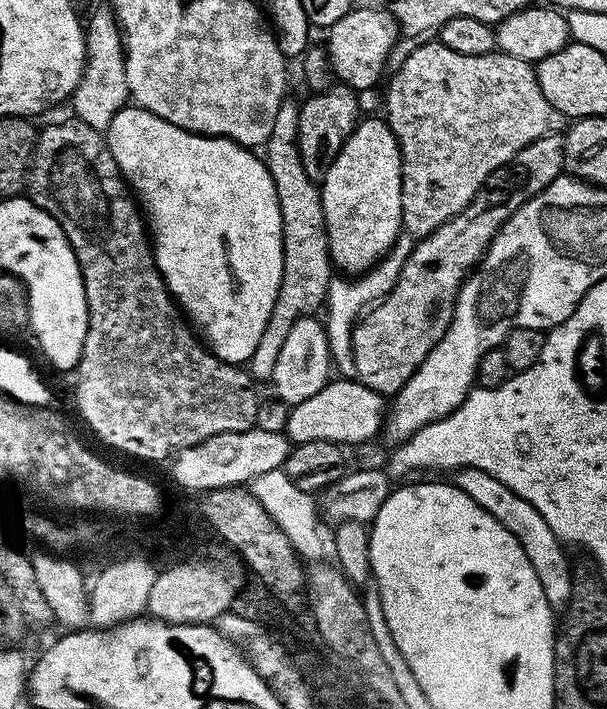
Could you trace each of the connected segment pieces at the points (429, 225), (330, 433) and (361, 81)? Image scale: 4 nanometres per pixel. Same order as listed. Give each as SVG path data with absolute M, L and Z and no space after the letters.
M439 42L423 44L415 48L406 58L406 62L402 62L402 66L395 69L391 75L392 81L388 84L388 92L386 90L386 110L388 108L386 122L392 127L392 133L396 135L396 140L400 144L402 218L404 219L402 228L407 235L413 238L428 236L434 230L438 230L438 226L442 226L447 220L454 218L472 201L474 194L478 194L478 190L484 185L486 178L490 178L490 174L494 174L494 170L498 170L506 162L510 162L510 158L514 158L514 154L518 154L518 150L530 146L530 142L549 135L555 129L552 127L558 122L561 123L562 120L560 112L554 110L554 106L550 106L550 102L546 102L546 94L542 94L542 86L538 86L535 67L527 60L514 58L499 50L475 56L474 54L458 54L458 50L450 50L445 44Z
M336 378L311 398L290 408L285 435L293 443L334 441L341 446L372 439L380 430L384 418L385 397L370 390L356 379Z
M358 6L343 15L338 22L332 24L328 29L327 36L326 51L331 58L332 68L336 72L337 79L345 87L357 92L362 89L377 87L382 72L386 70L388 56L392 52L392 47L399 39L399 28L397 20L391 16L389 11L385 9L382 11L378 8L360 8Z

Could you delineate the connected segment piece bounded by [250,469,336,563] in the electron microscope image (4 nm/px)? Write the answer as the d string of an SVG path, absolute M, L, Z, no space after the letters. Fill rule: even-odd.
M283 469L268 471L252 481L250 490L263 508L275 520L275 524L290 539L303 561L329 563L336 557L335 529L323 518L315 495L298 489L296 482Z

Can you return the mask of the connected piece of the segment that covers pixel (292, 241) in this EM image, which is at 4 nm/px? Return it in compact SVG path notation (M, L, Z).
M286 98L282 106L278 106L270 138L262 148L262 159L270 170L270 178L274 178L274 190L280 203L284 231L284 265L278 298L274 302L274 310L270 310L270 322L266 322L266 330L258 341L258 346L254 346L254 354L246 365L253 380L257 382L271 381L274 366L278 363L278 353L282 351L294 322L298 322L298 318L316 316L325 307L328 287L334 279L334 265L332 255L328 253L328 232L324 221L324 207L320 201L320 188L317 181L306 174L306 169L302 166L302 154L298 150L299 113L300 104L292 101L292 98Z

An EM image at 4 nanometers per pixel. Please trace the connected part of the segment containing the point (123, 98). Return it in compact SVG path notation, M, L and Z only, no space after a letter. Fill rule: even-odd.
M111 11L96 12L92 21L87 21L84 41L86 42L87 58L84 60L84 73L80 85L72 91L70 105L75 119L87 126L92 126L100 133L107 133L114 114L118 114L129 103L128 87L126 86L126 66L124 65L124 41L115 16Z

